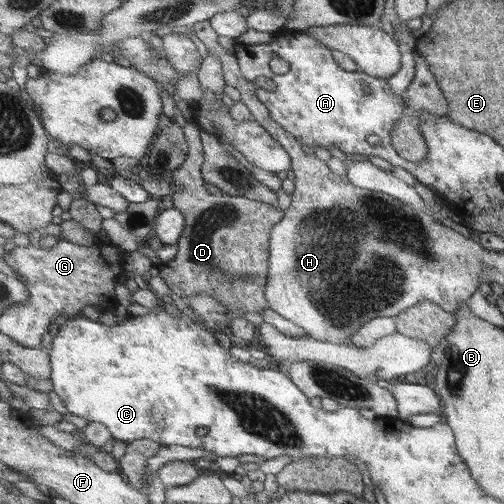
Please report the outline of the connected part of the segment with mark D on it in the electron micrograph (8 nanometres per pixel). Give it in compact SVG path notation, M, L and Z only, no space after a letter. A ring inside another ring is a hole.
M187 122L183 127L185 140L189 142L187 160L174 170L168 177L173 189L180 186L179 193L172 193L174 206L186 214L186 229L178 245L175 260L162 263L159 267L159 276L166 282L168 288L182 298L197 297L201 293L215 295L223 305L235 313L261 312L268 306L266 288L271 268L271 234L272 230L281 221L285 213L275 205L265 204L263 201L249 197L232 196L223 193L215 196L212 189L207 190L207 182L203 181L200 172L203 162L203 138L199 137L198 125Z

